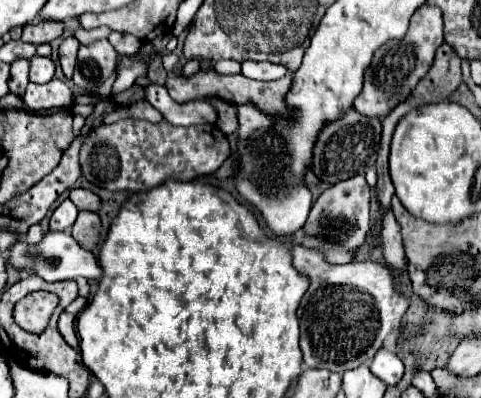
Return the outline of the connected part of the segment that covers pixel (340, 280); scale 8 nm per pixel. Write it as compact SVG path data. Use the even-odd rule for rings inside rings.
M293 242L293 264L299 272L305 272L311 280L309 290L305 292L301 306L297 310L299 326L301 326L301 352L303 362L309 368L327 368L331 372L343 374L345 370L353 370L377 354L383 346L383 340L401 326L401 318L409 308L409 294L395 288L393 272L377 262L349 262L349 264L329 264L319 250L305 248Z

